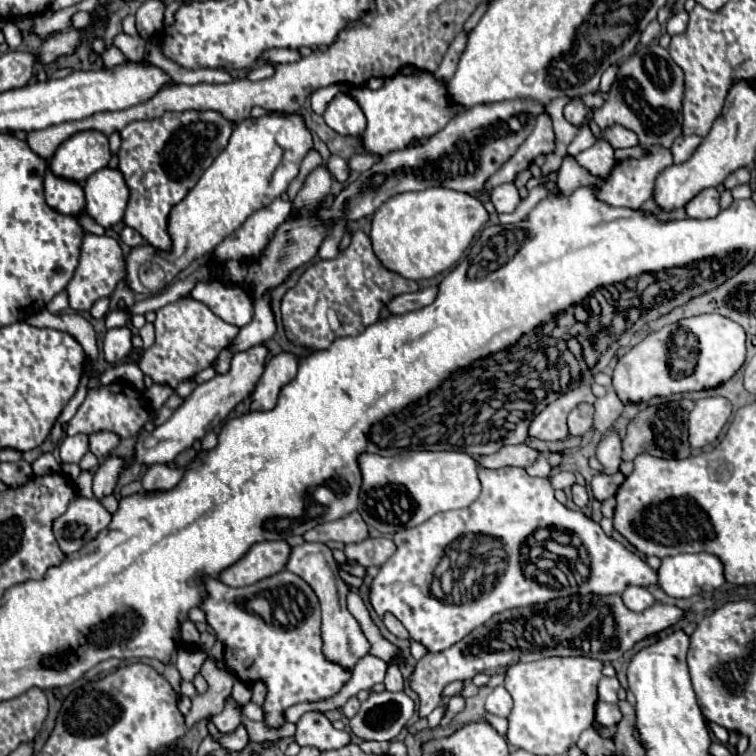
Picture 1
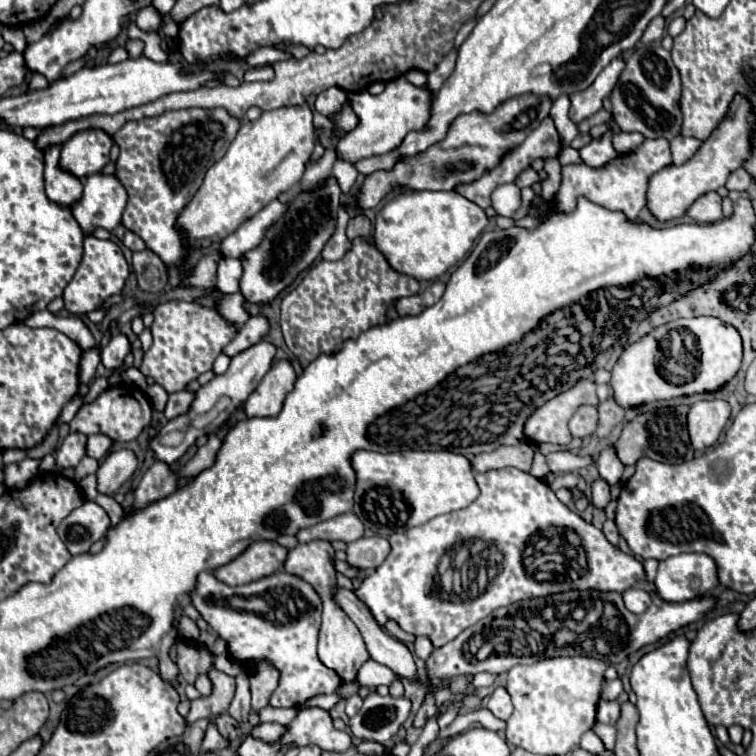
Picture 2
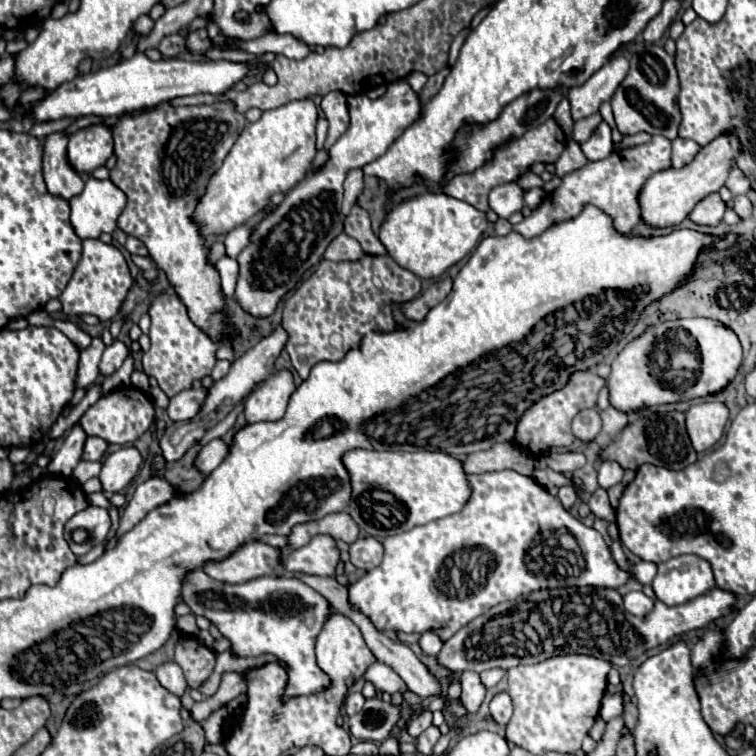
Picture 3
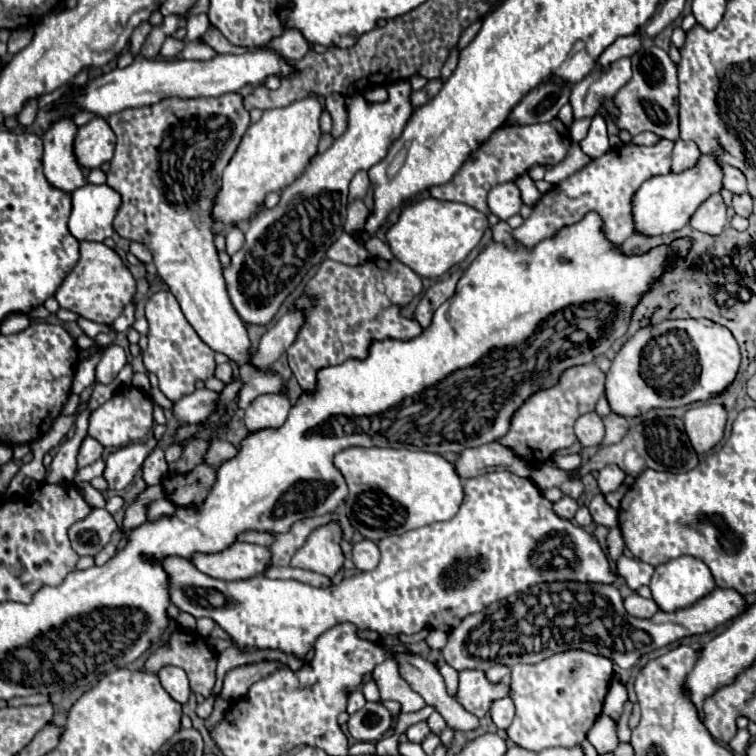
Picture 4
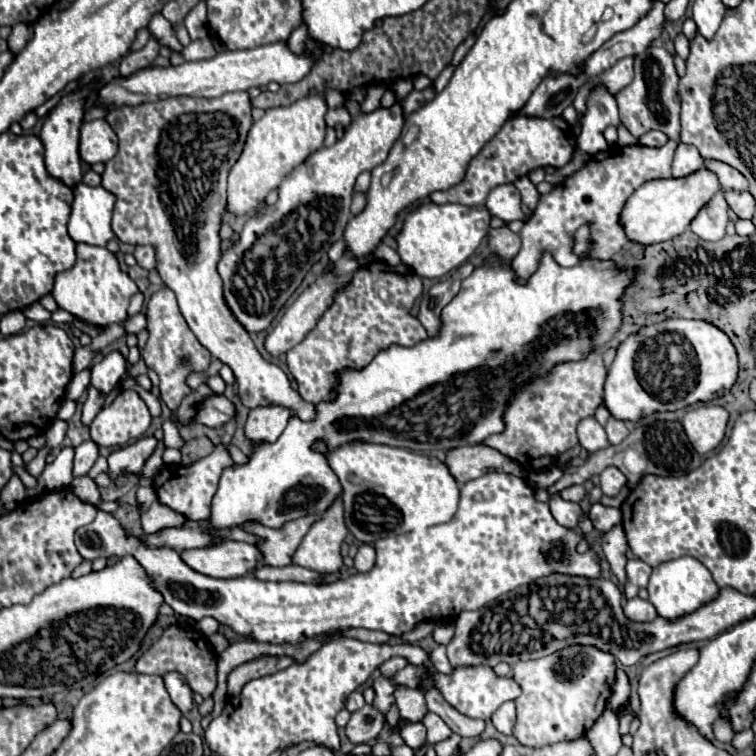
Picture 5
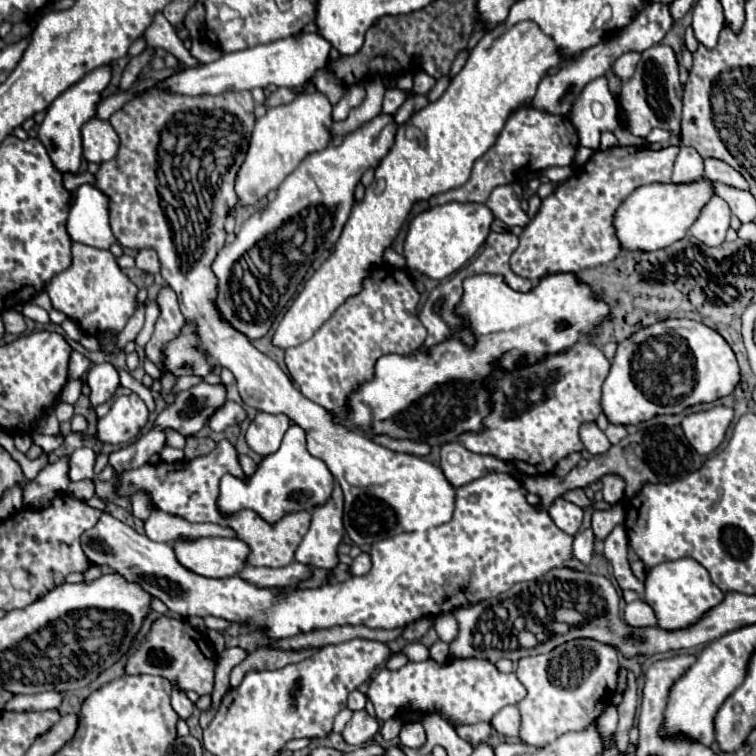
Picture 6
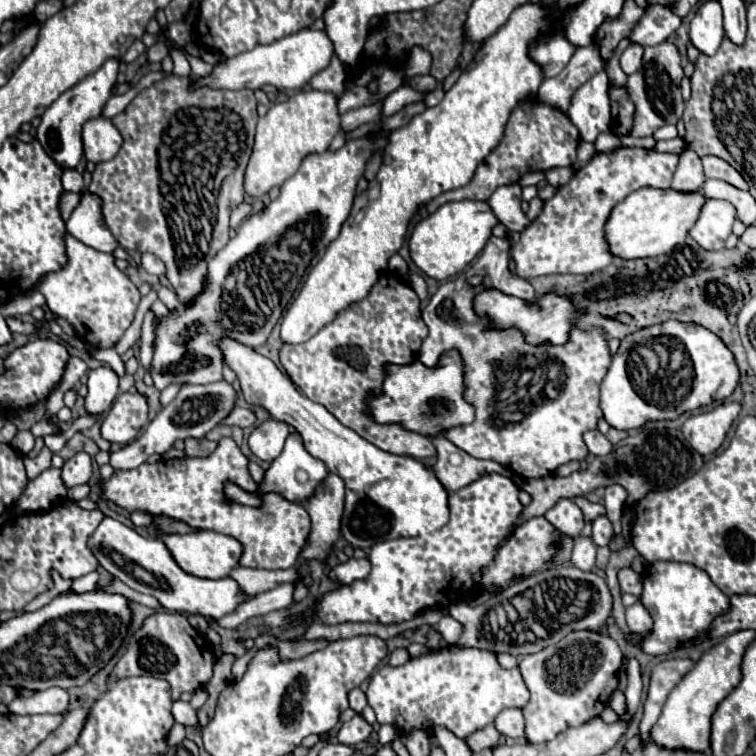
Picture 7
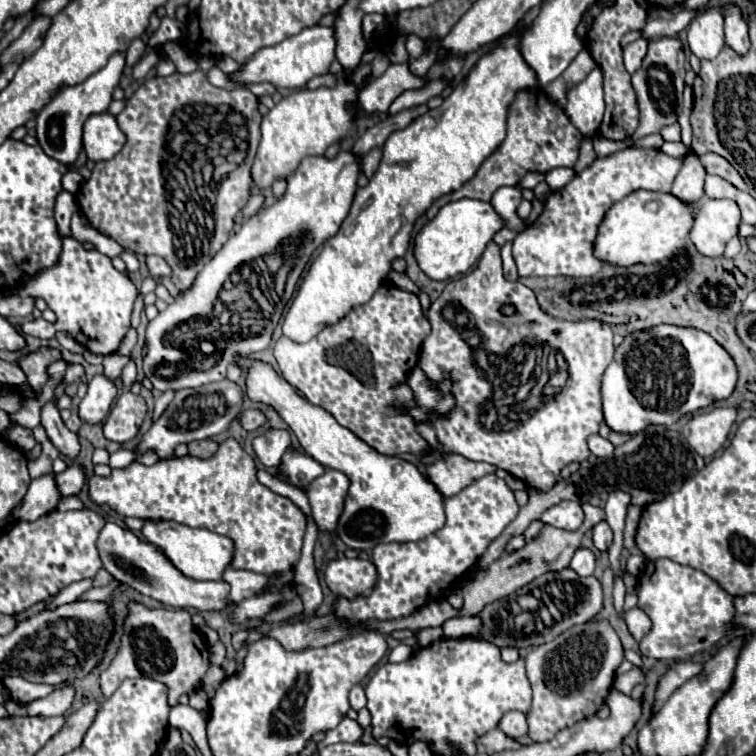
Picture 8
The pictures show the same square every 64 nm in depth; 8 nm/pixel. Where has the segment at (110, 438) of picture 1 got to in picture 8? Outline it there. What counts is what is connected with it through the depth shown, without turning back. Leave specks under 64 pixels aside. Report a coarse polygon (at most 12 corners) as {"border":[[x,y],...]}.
{"border":[[72,462],[56,474],[62,496],[76,496],[86,482],[86,468]]}

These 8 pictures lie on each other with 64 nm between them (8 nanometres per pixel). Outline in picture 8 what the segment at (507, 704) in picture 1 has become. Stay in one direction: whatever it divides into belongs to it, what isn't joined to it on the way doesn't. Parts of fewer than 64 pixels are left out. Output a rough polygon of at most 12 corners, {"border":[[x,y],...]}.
{"border":[[506,712],[498,728],[510,738],[528,734],[526,714]]}

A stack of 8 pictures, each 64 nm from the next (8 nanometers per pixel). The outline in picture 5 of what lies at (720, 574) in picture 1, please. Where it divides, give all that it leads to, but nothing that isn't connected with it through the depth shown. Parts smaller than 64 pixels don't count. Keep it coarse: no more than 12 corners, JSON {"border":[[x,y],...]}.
{"border":[[692,556],[652,570],[648,600],[674,620],[718,586]]}

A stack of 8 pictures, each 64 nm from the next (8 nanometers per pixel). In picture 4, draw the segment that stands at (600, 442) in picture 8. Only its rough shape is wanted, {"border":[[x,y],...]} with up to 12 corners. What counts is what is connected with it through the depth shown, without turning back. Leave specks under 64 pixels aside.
{"border":[[588,412],[576,420],[574,432],[582,446],[600,446],[602,418]]}

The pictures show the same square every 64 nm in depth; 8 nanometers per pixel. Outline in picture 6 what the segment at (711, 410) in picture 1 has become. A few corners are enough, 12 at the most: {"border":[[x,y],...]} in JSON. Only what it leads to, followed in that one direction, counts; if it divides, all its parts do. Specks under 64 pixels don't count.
{"border":[[728,406],[684,416],[692,448],[708,456],[722,444],[734,410]]}

